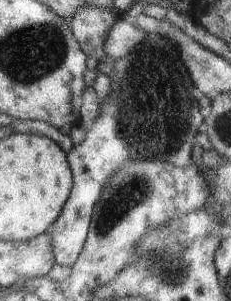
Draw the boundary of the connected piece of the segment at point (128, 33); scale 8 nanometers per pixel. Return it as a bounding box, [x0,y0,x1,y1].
[104,19,147,60]

